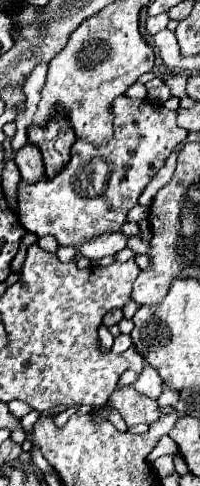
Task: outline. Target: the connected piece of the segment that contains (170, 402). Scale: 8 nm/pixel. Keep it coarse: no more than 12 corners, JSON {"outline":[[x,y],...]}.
{"outline":[[163,384],[163,393],[157,402],[160,407],[173,406],[179,393]]}

